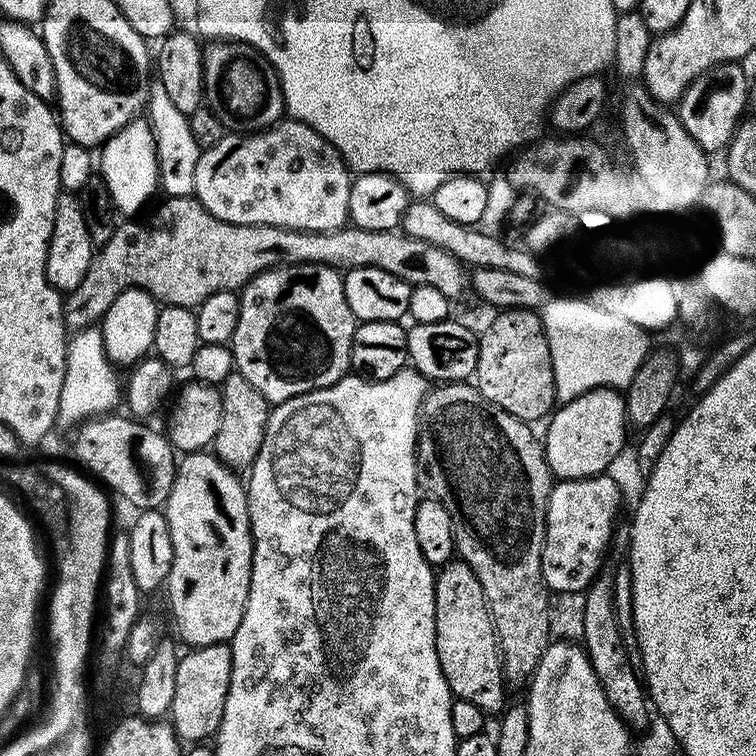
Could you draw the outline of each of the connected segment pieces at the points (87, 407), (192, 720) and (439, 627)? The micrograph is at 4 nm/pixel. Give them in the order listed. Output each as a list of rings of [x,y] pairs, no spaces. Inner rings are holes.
[[[99,327],[79,329],[69,339],[68,357],[66,358],[66,374],[62,382],[60,395],[61,421],[75,425],[77,422],[87,422],[111,413],[116,403],[122,400],[122,384],[116,381],[114,365],[104,354],[104,333]]]
[[[227,643],[192,648],[178,659],[178,675],[174,678],[174,702],[170,709],[170,723],[184,742],[204,742],[215,737],[222,722],[226,694],[230,690],[232,650]]]
[[[459,558],[443,565],[435,577],[436,649],[442,674],[455,699],[474,702],[474,706],[481,708],[485,714],[499,713],[506,704],[506,683],[495,627],[482,586],[470,566]]]

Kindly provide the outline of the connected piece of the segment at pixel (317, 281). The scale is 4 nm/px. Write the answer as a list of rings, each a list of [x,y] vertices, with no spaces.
[[[285,264],[278,268],[270,268],[258,273],[255,278],[248,281],[239,293],[239,297],[240,313],[238,314],[238,326],[234,330],[230,341],[234,368],[235,371],[242,374],[242,378],[246,378],[246,382],[250,382],[250,386],[254,386],[254,390],[258,390],[258,394],[262,394],[262,398],[268,400],[269,405],[275,406],[286,402],[290,398],[298,398],[307,392],[313,392],[319,388],[328,388],[332,384],[337,384],[349,371],[352,363],[352,342],[358,321],[352,315],[350,304],[346,301],[344,278],[337,269],[325,264]]]

